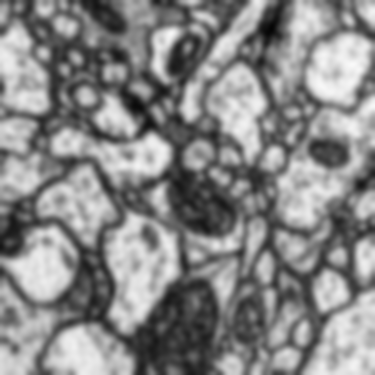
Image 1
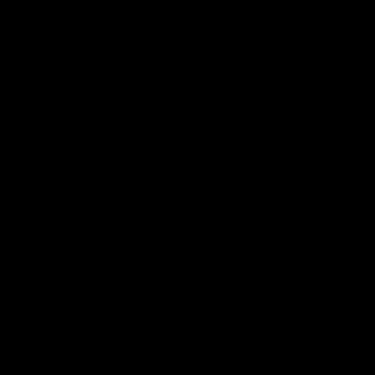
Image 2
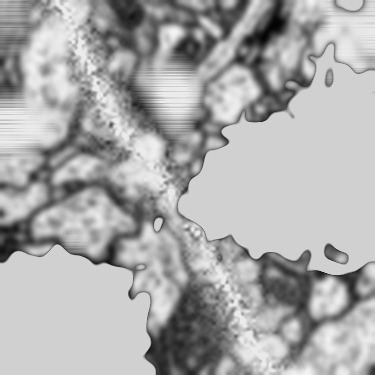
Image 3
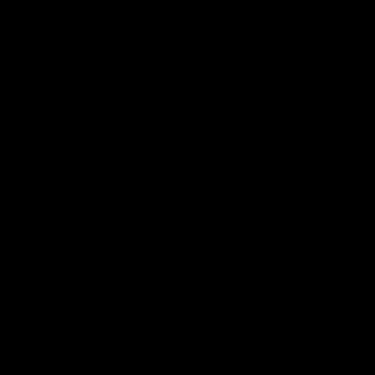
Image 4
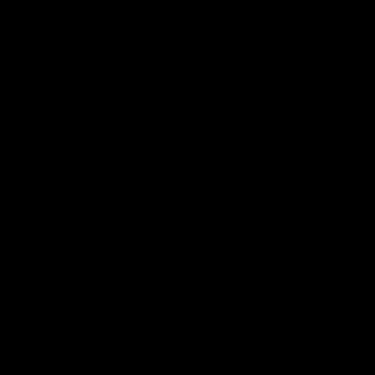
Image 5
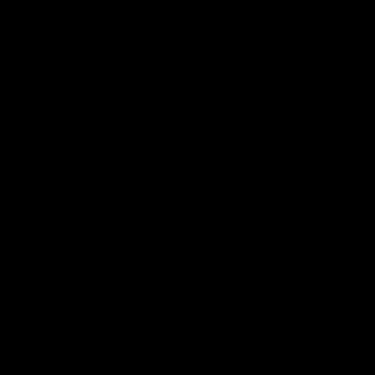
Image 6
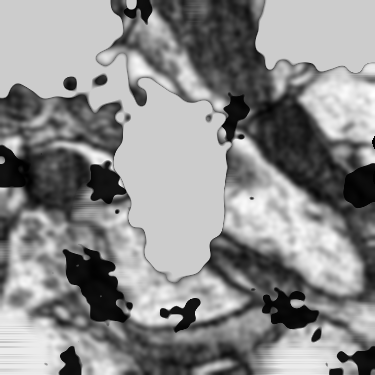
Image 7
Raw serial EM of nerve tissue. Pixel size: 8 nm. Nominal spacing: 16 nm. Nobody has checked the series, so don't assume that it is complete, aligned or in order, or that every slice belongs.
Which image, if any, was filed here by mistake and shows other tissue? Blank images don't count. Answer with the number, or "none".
7

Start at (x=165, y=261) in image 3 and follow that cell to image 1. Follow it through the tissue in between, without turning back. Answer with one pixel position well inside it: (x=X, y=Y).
(x=139, y=253)

